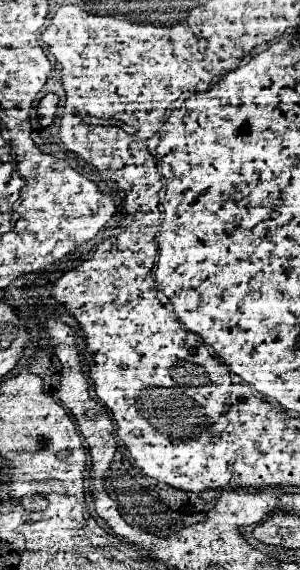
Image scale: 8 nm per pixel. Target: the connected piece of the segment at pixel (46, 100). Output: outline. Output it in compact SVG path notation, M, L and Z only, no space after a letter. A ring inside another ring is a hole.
M48 93L42 97L42 101L38 103L38 123L42 127L48 127L54 121L56 115L56 107L58 107L58 97L54 93Z

